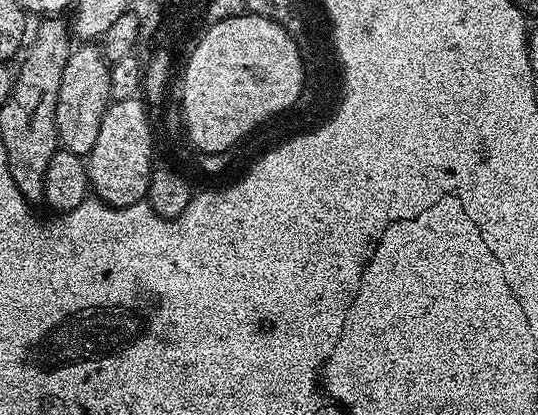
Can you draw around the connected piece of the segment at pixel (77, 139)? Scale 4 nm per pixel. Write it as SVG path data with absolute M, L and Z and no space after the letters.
M81 44L70 53L63 68L63 84L59 84L59 100L55 104L55 128L58 143L64 149L87 156L95 148L99 124L103 124L105 109L111 101L111 66L101 55L97 44Z

